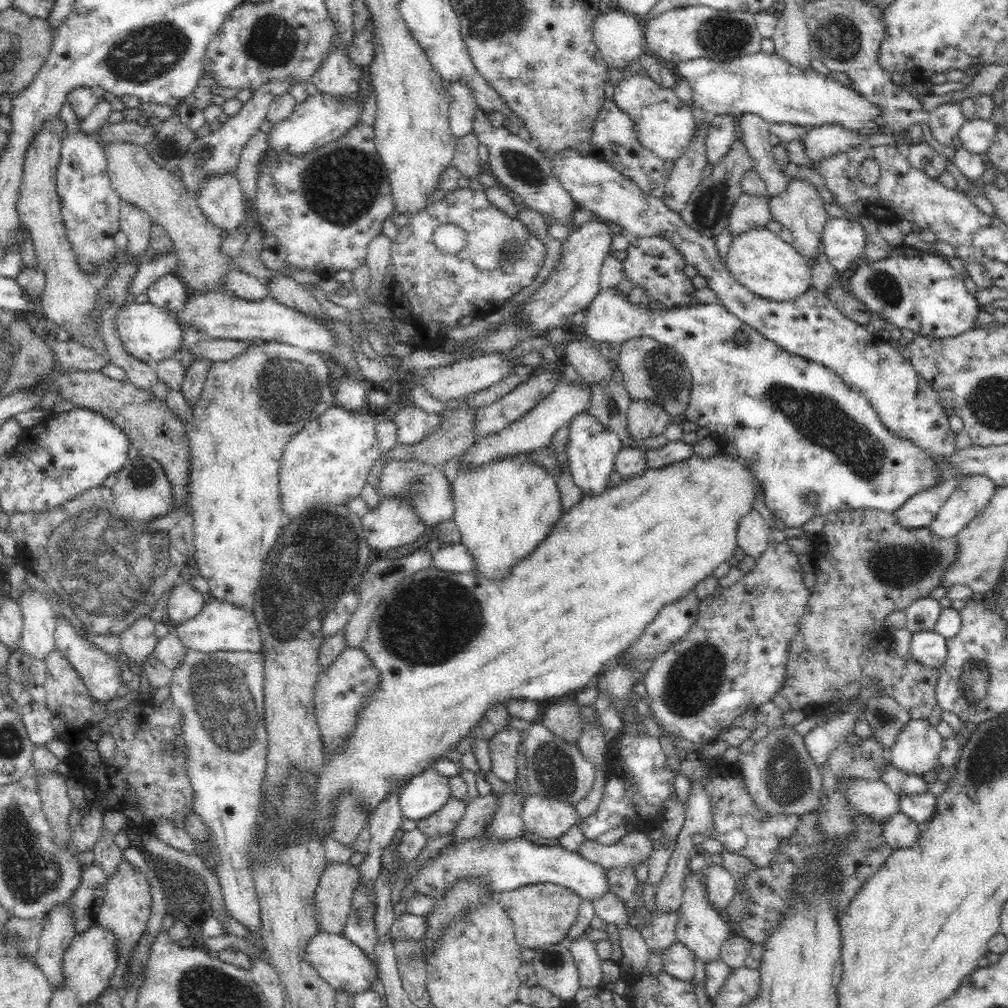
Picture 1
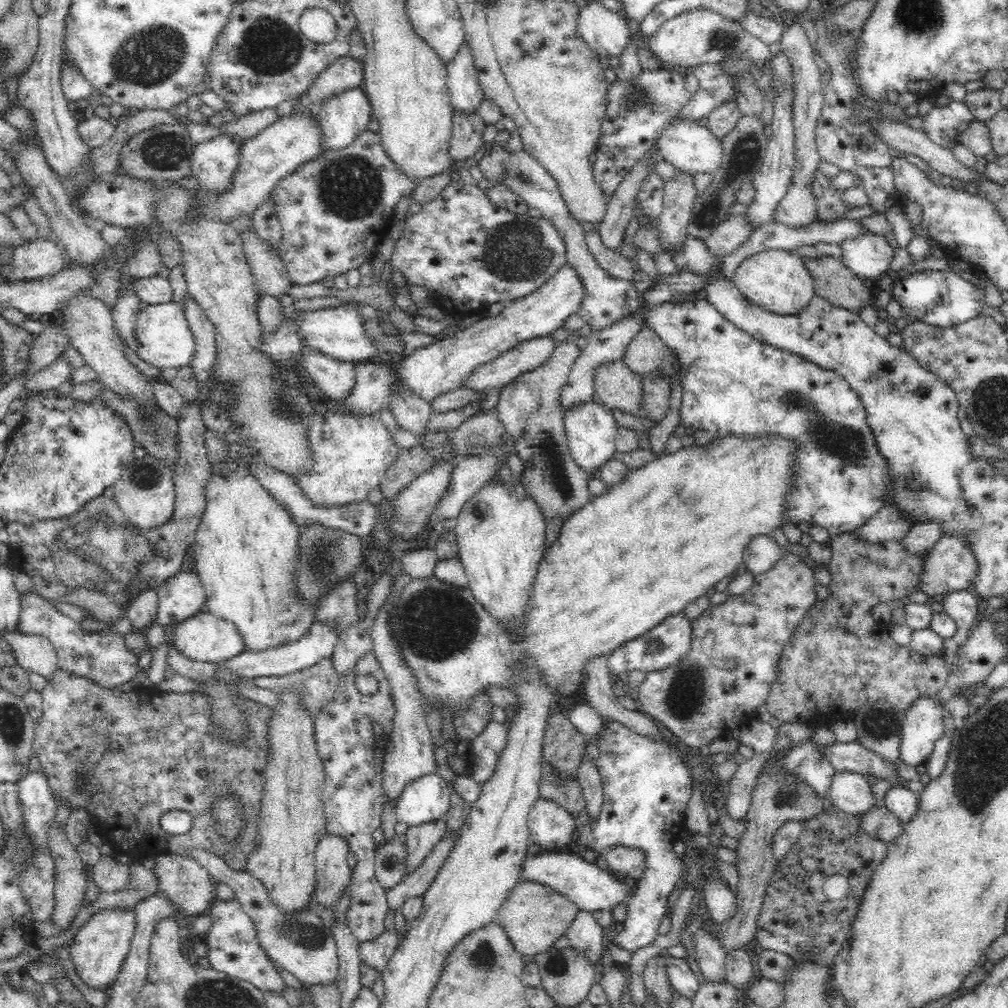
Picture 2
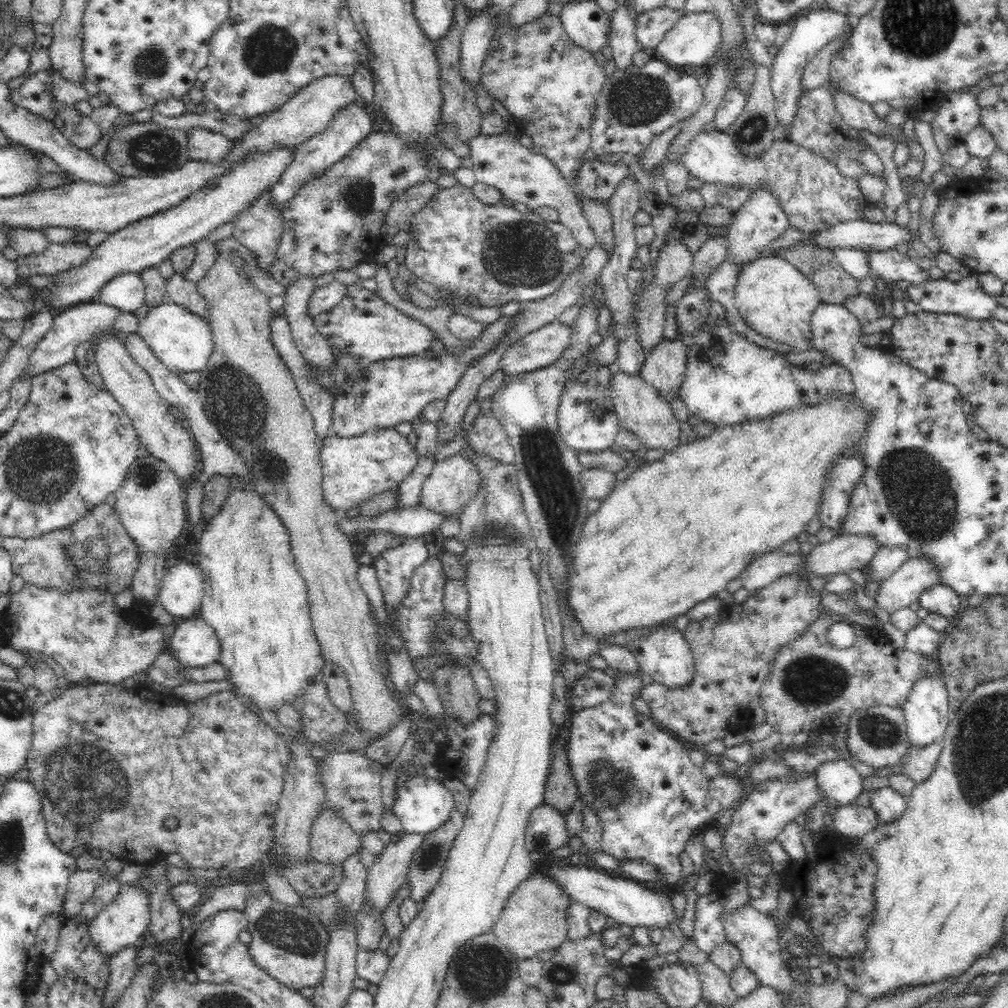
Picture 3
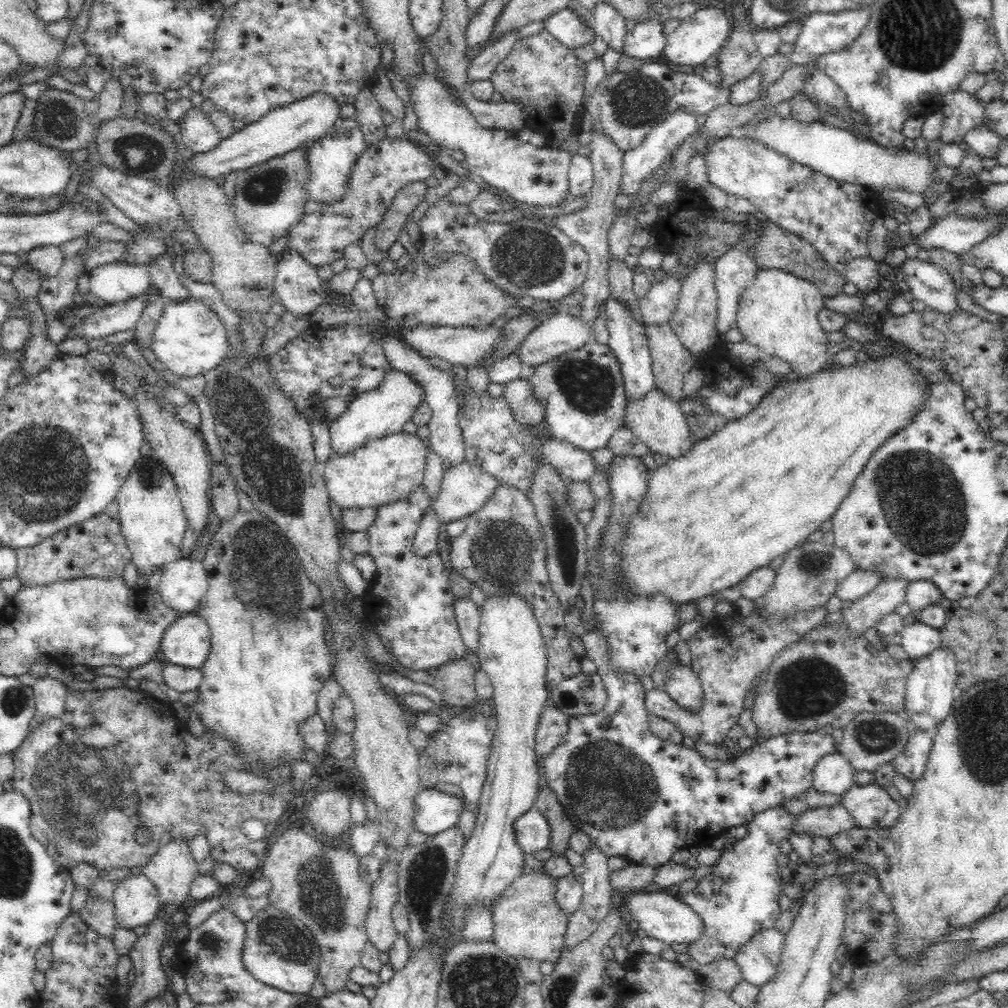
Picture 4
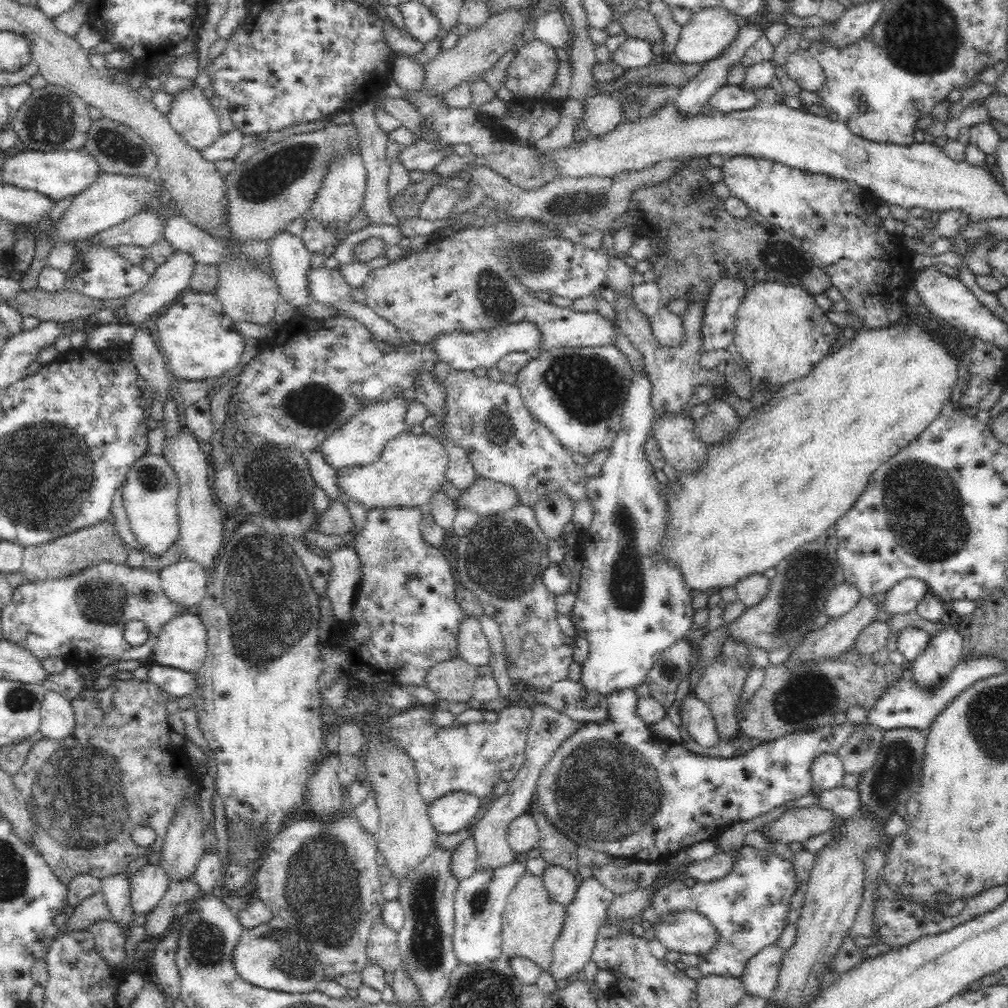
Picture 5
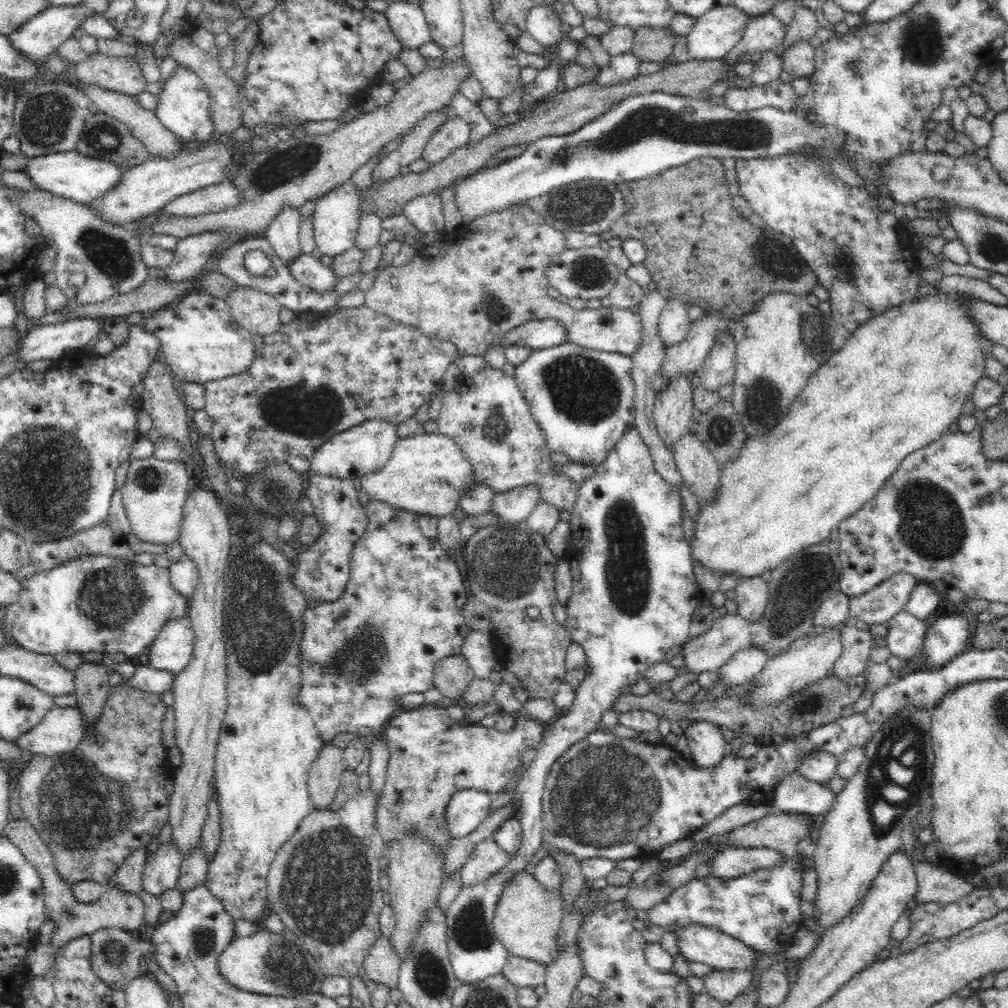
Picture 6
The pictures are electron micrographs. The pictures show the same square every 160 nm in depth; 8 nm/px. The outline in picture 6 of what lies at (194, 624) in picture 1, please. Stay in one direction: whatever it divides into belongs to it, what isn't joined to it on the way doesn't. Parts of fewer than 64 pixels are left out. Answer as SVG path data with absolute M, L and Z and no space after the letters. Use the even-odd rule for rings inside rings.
M188 616L166 623L150 644L149 665L156 670L179 673L188 666L194 648L194 631Z

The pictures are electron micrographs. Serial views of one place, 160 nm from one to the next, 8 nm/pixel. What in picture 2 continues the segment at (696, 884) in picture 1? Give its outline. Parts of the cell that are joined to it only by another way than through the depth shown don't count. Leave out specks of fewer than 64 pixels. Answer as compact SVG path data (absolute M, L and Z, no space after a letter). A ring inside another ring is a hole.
M702 928L696 933L696 963L700 967L700 982L724 983L727 982L725 969L725 950L720 943L720 938L704 933Z

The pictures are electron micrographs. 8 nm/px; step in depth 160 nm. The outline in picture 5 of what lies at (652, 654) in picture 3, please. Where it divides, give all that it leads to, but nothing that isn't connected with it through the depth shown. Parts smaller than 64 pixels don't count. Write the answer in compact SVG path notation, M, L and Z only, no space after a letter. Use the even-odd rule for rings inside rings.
M693 690L682 701L681 722L687 729L688 736L704 748L712 748L723 739L716 728L711 710L706 703L699 701Z

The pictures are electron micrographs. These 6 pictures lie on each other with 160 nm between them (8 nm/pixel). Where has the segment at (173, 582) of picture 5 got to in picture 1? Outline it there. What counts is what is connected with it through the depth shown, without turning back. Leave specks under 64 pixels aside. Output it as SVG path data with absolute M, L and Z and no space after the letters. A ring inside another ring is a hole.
M186 576L172 586L169 593L166 621L172 627L195 618L209 599L207 594L192 587Z

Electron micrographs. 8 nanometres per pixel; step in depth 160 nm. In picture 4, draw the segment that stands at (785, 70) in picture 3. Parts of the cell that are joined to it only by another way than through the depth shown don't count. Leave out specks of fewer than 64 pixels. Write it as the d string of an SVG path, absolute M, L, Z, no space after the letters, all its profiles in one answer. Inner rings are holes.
M870 6L841 10L837 13L810 13L800 22L802 29L794 43L793 54L788 56L788 62L792 65L805 65L814 62L820 55L844 50L860 36L861 30L868 24L870 15Z

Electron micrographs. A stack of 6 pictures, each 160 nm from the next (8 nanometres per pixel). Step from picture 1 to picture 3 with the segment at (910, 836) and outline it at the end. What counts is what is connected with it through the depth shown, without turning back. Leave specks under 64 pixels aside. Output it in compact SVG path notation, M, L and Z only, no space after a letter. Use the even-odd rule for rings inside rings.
M837 804L832 817L832 832L850 840L860 839L880 824L870 807Z

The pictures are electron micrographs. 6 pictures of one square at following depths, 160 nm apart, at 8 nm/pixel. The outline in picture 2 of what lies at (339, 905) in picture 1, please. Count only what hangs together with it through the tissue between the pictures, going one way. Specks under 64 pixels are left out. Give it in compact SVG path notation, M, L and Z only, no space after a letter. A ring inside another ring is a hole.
M321 834L315 849L316 895L313 899L322 906L331 908L343 891L351 884L351 870L348 864L350 847L343 837Z

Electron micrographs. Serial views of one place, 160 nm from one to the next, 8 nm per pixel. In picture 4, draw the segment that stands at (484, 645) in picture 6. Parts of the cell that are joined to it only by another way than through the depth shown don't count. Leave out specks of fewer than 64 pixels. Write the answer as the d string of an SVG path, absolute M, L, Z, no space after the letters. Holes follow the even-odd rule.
M456 598L454 604L454 611L457 625L459 626L460 636L465 652L476 652L480 638L480 621L481 616L478 605L470 599Z

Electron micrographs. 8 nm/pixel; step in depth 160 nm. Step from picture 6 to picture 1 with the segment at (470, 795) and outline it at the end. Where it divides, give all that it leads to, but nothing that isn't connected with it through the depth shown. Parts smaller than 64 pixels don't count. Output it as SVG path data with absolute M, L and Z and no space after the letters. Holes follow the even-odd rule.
M430 768L409 778L399 796L404 819L416 822L441 810L451 797L448 782L449 777Z

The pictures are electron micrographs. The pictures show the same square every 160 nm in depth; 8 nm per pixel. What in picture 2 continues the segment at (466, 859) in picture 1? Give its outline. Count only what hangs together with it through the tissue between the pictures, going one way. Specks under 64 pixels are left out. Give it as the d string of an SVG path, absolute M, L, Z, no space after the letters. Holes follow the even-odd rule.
M544 851L544 854L526 856L522 871L522 879L538 882L552 888L557 894L568 898L579 910L590 913L608 910L611 912L618 905L627 904L630 900L630 888L621 878L610 874L609 870L597 861L592 864L585 862L574 854L564 852L559 854L553 851Z

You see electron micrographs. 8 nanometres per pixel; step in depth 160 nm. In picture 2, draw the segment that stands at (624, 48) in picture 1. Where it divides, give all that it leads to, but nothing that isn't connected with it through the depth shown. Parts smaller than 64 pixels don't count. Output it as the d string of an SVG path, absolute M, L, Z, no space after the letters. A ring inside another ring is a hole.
M593 1L579 7L576 31L600 57L619 56L630 40L630 28L624 15L618 15Z

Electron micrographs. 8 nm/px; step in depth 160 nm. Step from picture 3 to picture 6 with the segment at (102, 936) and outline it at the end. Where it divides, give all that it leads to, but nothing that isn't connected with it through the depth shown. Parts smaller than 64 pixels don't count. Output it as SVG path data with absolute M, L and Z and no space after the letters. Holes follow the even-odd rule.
M174 841L161 844L156 852L148 855L144 865L143 890L158 897L162 892L176 887L183 856Z

